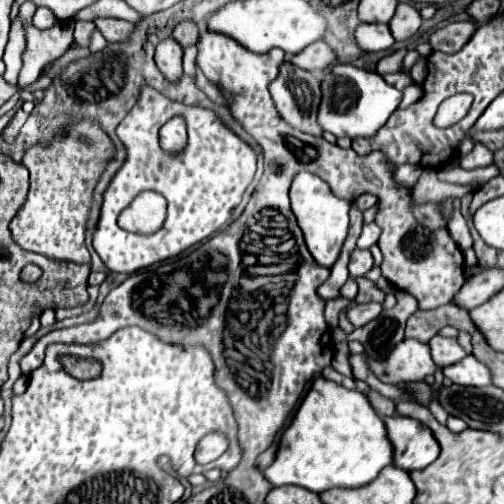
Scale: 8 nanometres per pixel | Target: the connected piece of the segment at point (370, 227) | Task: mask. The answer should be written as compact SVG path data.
M366 223L364 227L362 227L362 235L358 237L358 249L370 249L376 241L378 241L378 237L380 237L380 227L378 227L378 223Z

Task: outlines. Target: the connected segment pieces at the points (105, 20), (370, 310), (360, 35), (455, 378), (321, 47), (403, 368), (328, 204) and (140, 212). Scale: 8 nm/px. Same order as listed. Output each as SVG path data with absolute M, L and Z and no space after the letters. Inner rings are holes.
M96 17L94 25L102 31L106 41L126 41L126 37L132 33L134 25L122 19L112 19L112 17Z
M362 303L362 305L352 305L348 309L348 319L354 327L366 325L368 321L376 319L382 313L382 305L380 303Z
M362 23L356 29L356 43L362 51L388 51L396 43L388 25L382 23Z
M474 355L464 357L462 361L446 367L444 375L452 383L464 385L464 387L486 387L486 385L492 385L490 369L484 363L480 363Z
M316 41L308 45L302 53L290 57L290 61L308 71L326 71L328 67L334 65L336 53L330 51L330 45L326 45L324 41Z
M404 339L398 343L386 361L368 361L370 369L384 383L422 381L426 375L432 375L436 371L436 365L430 357L430 347L414 339Z
M302 171L294 177L292 187L290 187L290 201L292 201L292 211L298 219L298 225L304 233L304 239L306 239L306 245L308 245L312 257L322 267L332 267L348 237L350 201L336 197L324 179L320 179L314 173L308 173L308 171Z
M142 191L120 213L118 225L134 233L152 234L166 219L166 199L154 191Z

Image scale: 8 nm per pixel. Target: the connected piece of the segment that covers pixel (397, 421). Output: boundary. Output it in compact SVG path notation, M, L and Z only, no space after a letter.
M384 417L388 437L394 445L394 465L404 471L426 469L440 455L432 431L410 417Z

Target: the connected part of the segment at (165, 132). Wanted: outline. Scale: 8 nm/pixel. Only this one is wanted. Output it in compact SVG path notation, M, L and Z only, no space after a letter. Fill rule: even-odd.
M172 117L160 129L160 147L164 151L180 151L186 145L186 121L184 117Z

